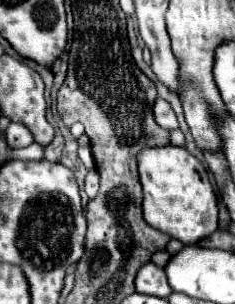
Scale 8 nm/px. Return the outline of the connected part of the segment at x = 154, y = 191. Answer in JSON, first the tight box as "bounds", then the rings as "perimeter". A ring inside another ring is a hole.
{"bounds":[139,145,219,245],"perimeter":[[[165,145],[159,149],[145,149],[139,155],[139,179],[143,185],[143,215],[151,227],[185,245],[193,245],[217,231],[219,209],[211,175],[185,147]]]}

